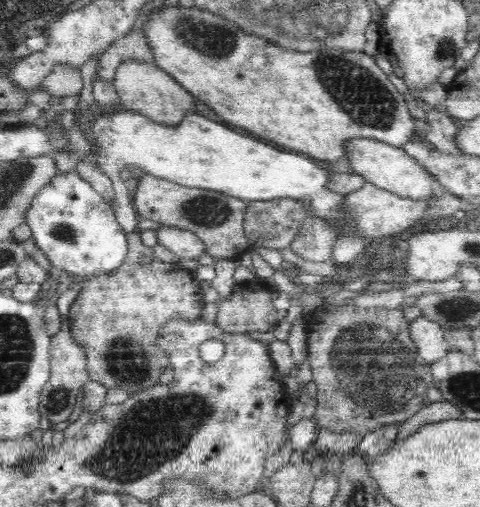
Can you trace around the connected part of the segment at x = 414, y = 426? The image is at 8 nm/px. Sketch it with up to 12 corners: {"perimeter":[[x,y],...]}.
{"perimeter":[[443,400],[423,406],[401,423],[393,443],[426,424],[461,418],[455,405]]}

